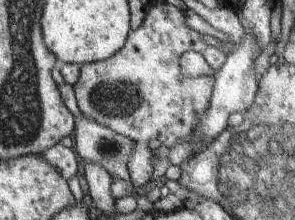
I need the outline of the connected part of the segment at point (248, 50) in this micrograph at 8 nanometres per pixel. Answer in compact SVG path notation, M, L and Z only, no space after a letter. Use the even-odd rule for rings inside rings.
M240 18L245 27L245 35L242 43L238 44L238 48L227 55L227 61L222 69L214 72L216 79L215 92L211 102L211 108L201 123L199 138L196 142L178 144L170 148L170 161L174 165L182 167L191 157L192 154L198 152L206 143L209 144L215 140L228 128L228 116L234 112L246 114L255 104L257 93L259 92L259 80L256 78L256 56L258 56L258 44L251 36L247 24Z

